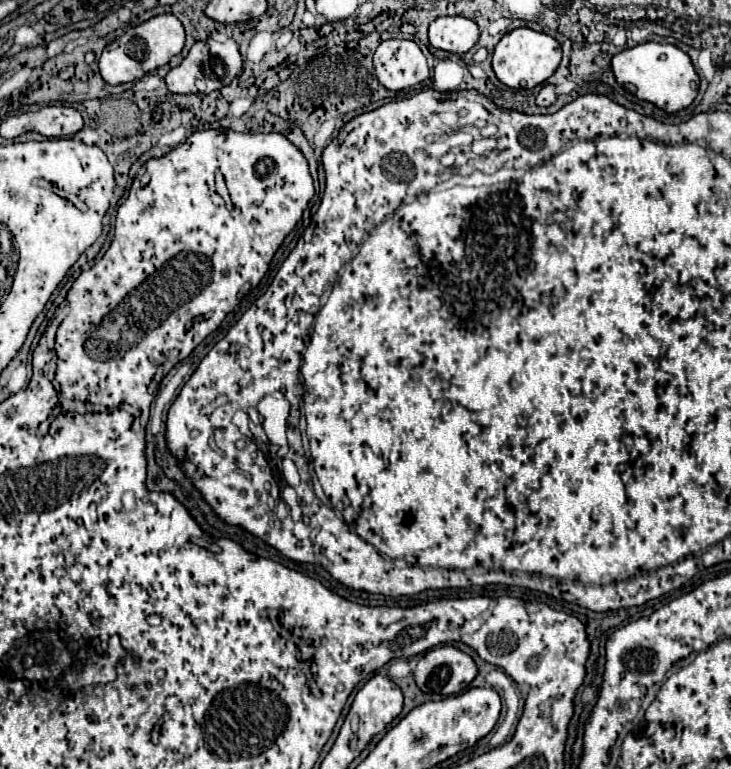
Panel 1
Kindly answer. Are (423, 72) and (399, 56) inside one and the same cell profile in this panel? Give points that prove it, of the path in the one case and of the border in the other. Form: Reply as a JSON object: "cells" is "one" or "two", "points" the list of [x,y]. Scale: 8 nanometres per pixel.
{"cells":"one","points":[[421,64]]}

